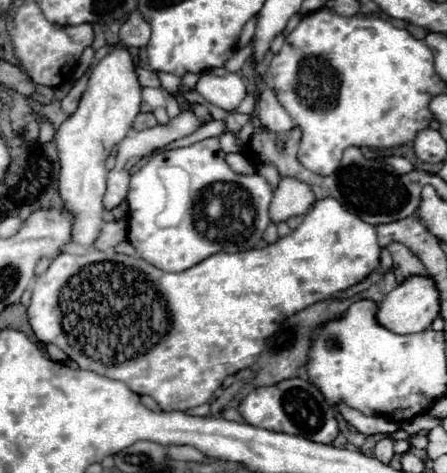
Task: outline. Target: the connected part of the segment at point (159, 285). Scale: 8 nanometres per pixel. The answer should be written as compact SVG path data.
M324 197L322 201L316 201L312 205L312 209L306 213L306 217L298 229L294 229L290 235L278 239L278 243L266 245L262 249L242 251L242 253L216 253L216 255L200 261L192 269L186 269L180 273L160 271L144 259L120 255L116 251L90 251L90 255L62 253L52 261L48 271L36 279L32 301L28 305L28 319L30 319L30 325L40 343L44 343L44 345L52 343L52 345L60 347L72 361L78 363L80 369L90 369L98 375L122 381L130 389L134 389L134 393L138 393L138 395L150 395L164 411L170 411L170 409L186 411L186 409L198 407L202 403L208 403L210 397L214 395L214 391L222 385L222 381L228 375L234 375L236 371L250 367L258 359L256 355L260 355L262 349L266 347L266 339L272 335L274 325L278 325L284 319L288 319L290 315L306 309L308 305L330 299L334 293L344 291L346 287L352 287L352 285L364 281L378 267L380 251L382 249L378 245L374 225L366 225L360 217L354 217L354 213L350 213L348 209L342 209L342 203L334 201L334 197Z

